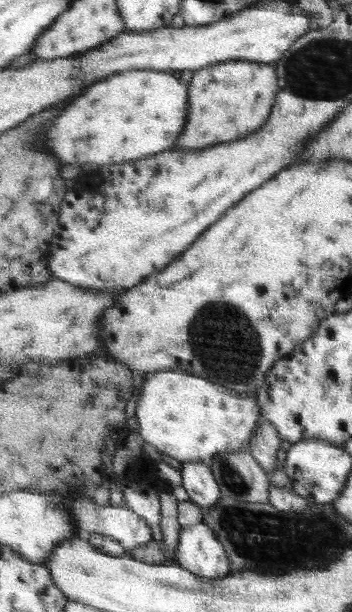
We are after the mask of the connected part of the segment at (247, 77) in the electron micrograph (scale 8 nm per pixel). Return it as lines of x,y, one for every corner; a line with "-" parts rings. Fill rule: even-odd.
232,60
195,70
189,84
188,123
174,149
206,149
244,139
271,114
278,91
274,63

